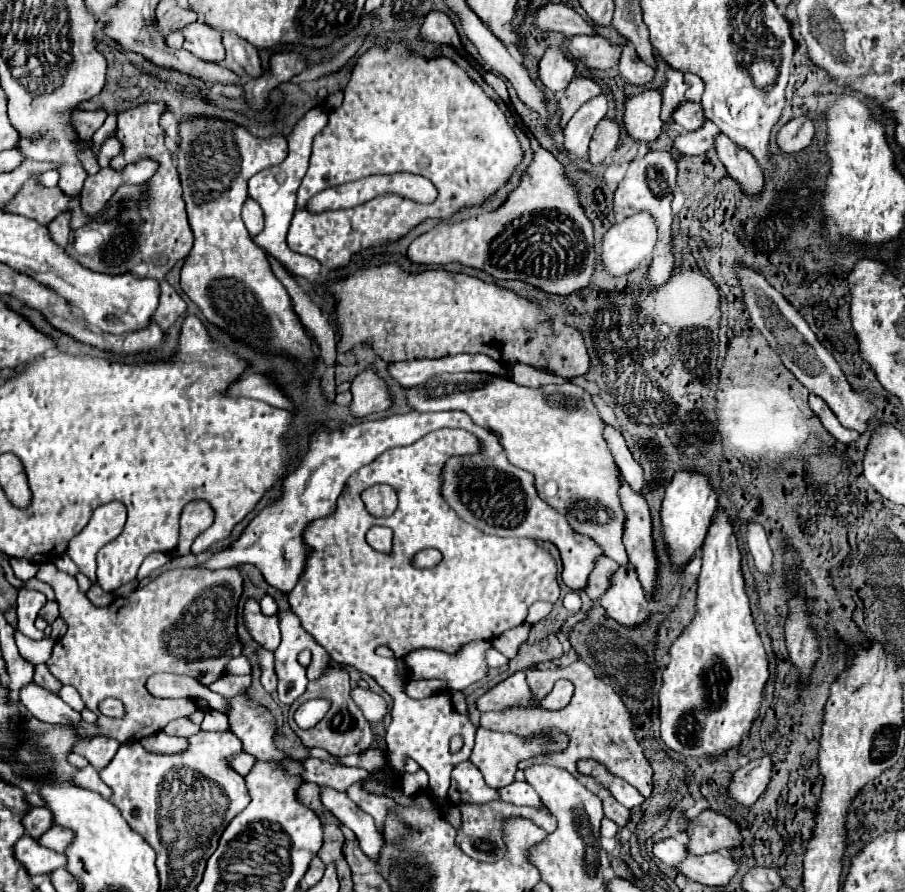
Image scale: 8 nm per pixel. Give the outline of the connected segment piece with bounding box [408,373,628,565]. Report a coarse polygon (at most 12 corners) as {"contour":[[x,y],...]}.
{"contour":[[446,373],[416,411],[464,411],[618,565],[620,469],[592,393]]}

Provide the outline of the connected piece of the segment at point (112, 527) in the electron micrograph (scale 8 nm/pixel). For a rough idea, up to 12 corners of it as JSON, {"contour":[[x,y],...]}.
{"contour":[[118,501],[96,508],[66,553],[96,581],[96,555],[126,523]]}

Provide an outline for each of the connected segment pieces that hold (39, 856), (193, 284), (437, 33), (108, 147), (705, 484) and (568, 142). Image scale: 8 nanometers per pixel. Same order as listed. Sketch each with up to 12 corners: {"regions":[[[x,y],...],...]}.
{"regions":[[[34,837],[16,843],[16,857],[30,875],[66,867],[66,855]],[[178,123],[194,247],[182,291],[208,321],[304,365],[312,345],[240,217],[280,133]],[[430,11],[422,35],[436,43],[462,47],[446,13]],[[110,137],[100,151],[98,165],[108,167],[120,153],[120,143]],[[674,473],[662,531],[676,569],[702,547],[718,507],[708,475]],[[600,93],[586,101],[564,129],[564,149],[586,157],[590,137],[608,111]]]}

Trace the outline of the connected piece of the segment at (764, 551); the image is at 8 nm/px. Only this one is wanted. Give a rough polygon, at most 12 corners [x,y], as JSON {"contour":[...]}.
{"contour":[[750,523],[748,549],[760,573],[772,575],[772,549],[762,525]]}

